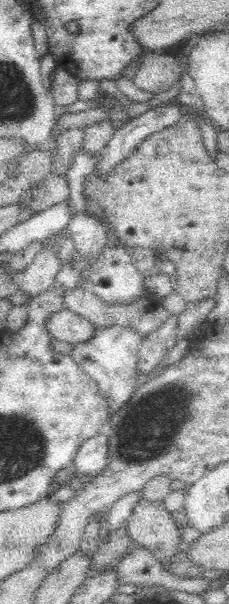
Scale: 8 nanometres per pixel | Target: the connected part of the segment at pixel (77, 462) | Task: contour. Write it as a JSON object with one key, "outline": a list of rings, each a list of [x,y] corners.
{"outline":[[[96,434],[80,446],[73,459],[73,465],[80,476],[98,475],[107,468],[109,438],[104,434]]]}

